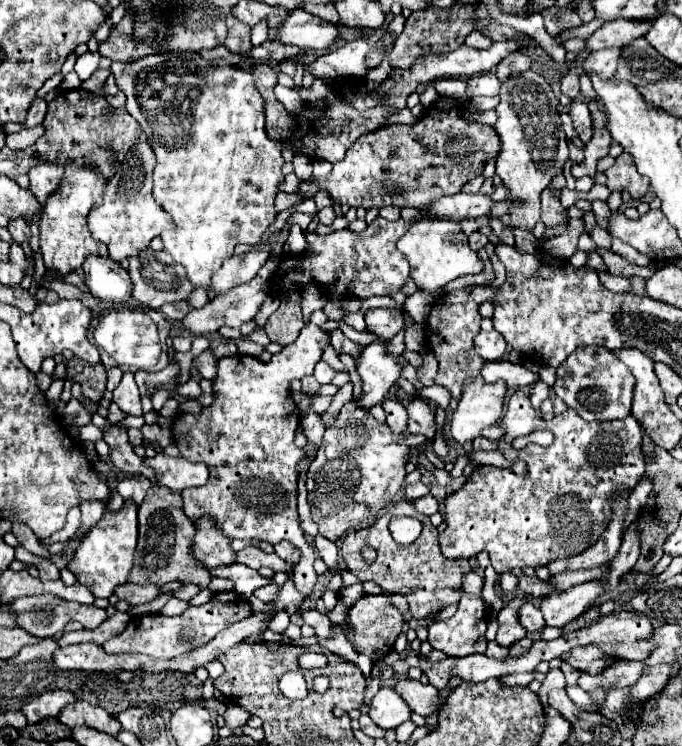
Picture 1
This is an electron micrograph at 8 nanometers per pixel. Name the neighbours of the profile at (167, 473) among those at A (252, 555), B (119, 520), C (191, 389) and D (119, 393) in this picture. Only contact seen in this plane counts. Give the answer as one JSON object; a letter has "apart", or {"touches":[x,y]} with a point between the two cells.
{"A":"apart","B":"apart","C":"apart","D":"apart"}

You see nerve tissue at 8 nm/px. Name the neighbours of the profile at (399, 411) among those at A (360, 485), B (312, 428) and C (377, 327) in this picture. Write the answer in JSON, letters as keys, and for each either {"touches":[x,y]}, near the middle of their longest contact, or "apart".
{"A":{"touches":[391,430]},"B":"apart","C":"apart"}

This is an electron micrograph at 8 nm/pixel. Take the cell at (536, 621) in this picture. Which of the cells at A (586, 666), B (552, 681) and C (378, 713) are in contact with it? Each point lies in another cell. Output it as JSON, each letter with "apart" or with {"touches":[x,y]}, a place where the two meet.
{"A":"apart","B":"apart","C":"apart"}

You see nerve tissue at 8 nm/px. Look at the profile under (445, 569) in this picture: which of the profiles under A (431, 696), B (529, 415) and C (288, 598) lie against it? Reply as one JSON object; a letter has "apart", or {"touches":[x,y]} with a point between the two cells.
{"A":"apart","B":{"touches":[444,555]},"C":"apart"}

